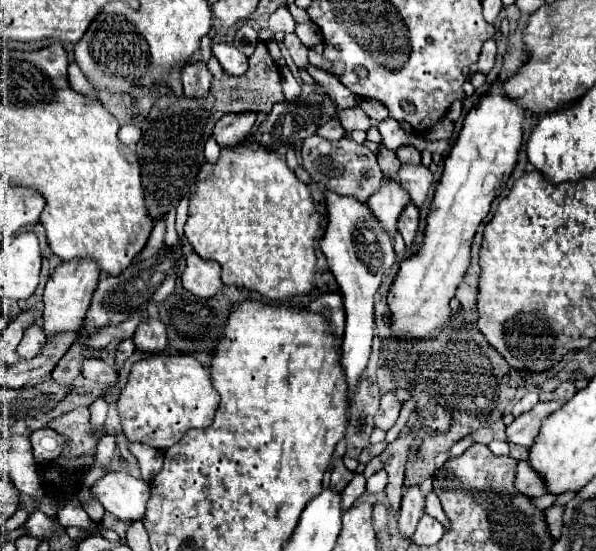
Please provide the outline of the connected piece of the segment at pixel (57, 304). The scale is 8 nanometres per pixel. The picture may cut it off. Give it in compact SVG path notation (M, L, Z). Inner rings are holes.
M81 258L81 260L69 260L69 262L61 262L53 274L47 280L45 292L43 292L43 304L45 304L45 312L43 312L43 320L45 320L45 336L51 338L59 332L71 332L77 330L81 326L81 320L85 318L85 312L91 304L91 296L97 288L99 282L99 266L93 258Z

